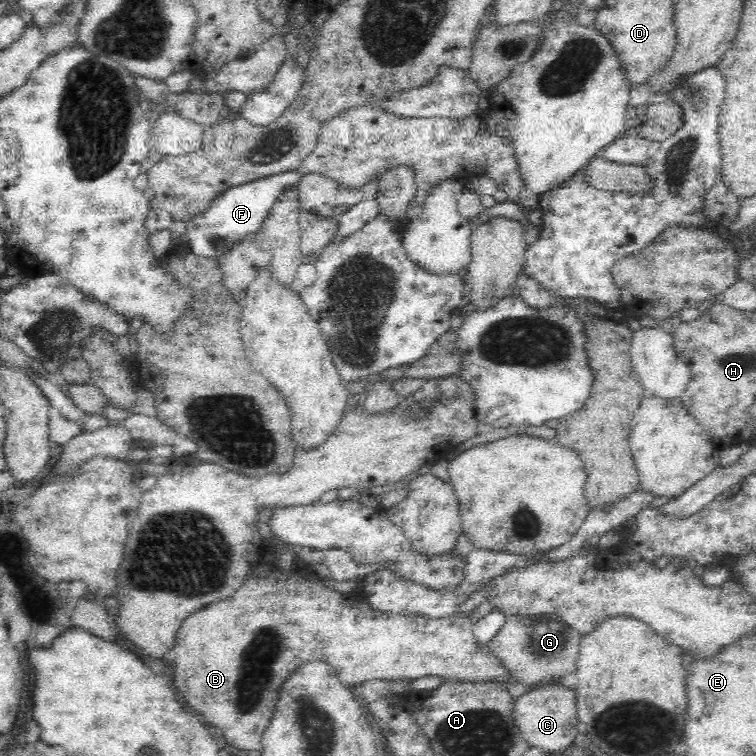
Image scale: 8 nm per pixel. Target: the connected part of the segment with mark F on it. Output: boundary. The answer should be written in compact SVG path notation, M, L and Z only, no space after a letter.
M280 172L272 176L260 177L238 187L230 188L216 201L208 206L206 212L198 214L190 220L187 232L190 250L196 255L216 259L226 249L229 249L236 239L244 235L254 236L259 232L262 222L268 217L270 209L280 198L298 185L301 175L294 172Z

